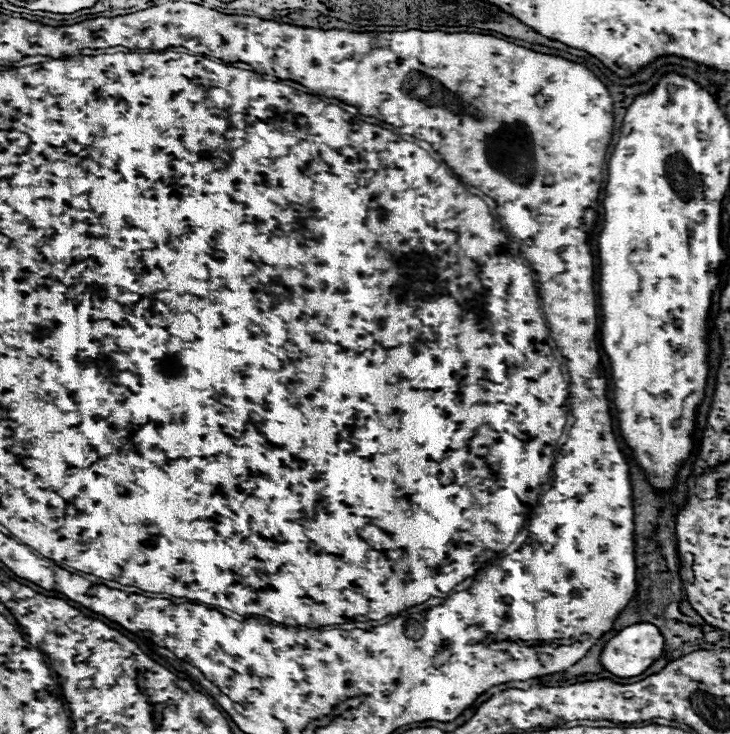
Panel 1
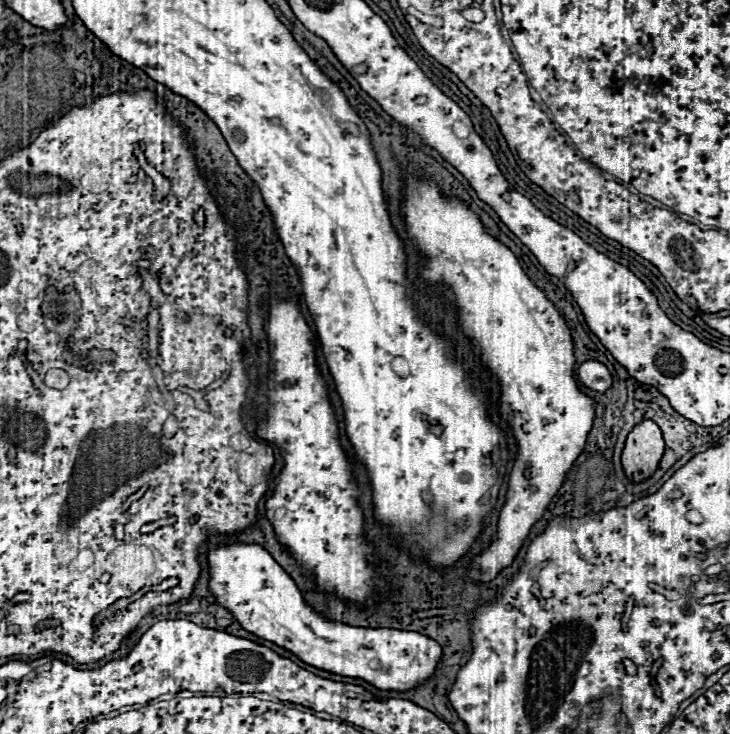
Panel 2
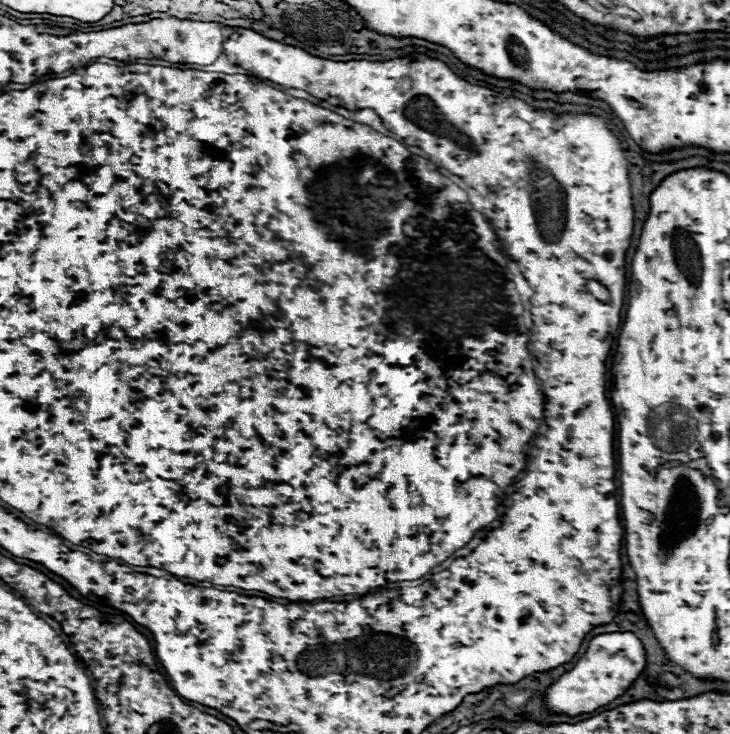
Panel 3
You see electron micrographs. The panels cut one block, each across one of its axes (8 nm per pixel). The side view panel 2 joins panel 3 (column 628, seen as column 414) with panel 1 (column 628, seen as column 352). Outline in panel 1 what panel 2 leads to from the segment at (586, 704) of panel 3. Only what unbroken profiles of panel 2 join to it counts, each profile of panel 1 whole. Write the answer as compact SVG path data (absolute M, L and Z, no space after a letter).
M632 624L606 642L600 664L614 676L632 678L650 668L660 658L662 648L664 638L654 624Z

